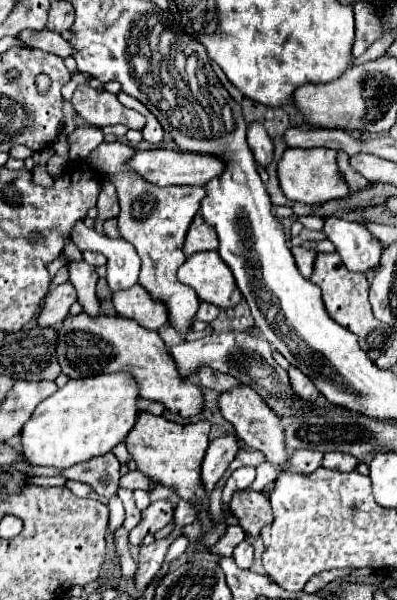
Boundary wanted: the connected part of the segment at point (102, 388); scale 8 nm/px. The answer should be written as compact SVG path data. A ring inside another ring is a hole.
M128 372L68 380L64 388L38 404L22 428L22 454L34 466L54 466L60 470L102 456L120 444L136 424L140 412L138 396L136 378Z

